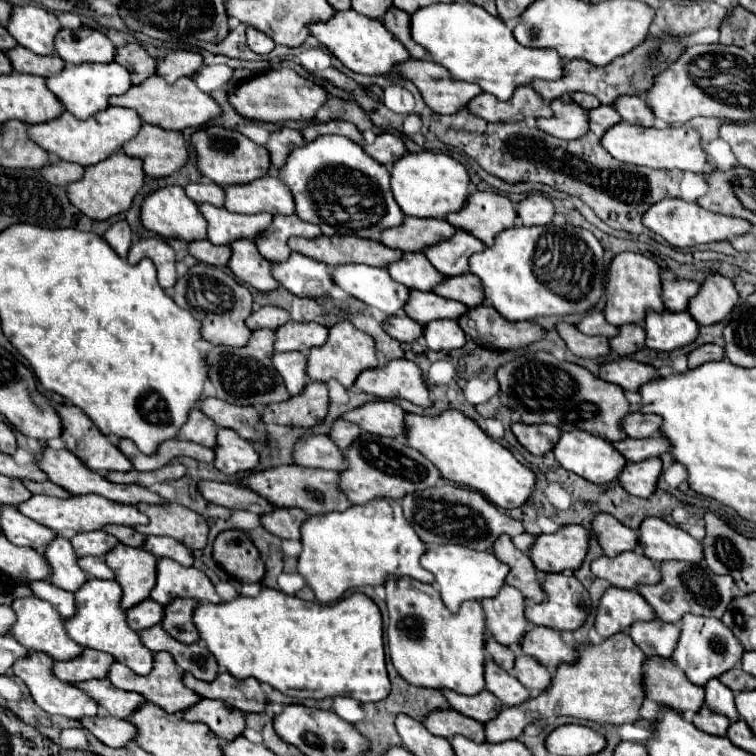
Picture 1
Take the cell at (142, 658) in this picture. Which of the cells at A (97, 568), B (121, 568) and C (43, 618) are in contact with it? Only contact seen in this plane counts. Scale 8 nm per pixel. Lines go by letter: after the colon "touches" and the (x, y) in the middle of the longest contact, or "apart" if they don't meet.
A: touches (101, 579)
B: touches (122, 594)
C: touches (70, 635)

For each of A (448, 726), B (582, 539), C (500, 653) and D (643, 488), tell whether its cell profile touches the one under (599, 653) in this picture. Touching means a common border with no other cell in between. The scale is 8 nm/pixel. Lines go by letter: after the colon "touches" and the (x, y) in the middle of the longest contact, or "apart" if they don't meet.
A: touches (484, 733)
B: apart
C: apart
D: apart

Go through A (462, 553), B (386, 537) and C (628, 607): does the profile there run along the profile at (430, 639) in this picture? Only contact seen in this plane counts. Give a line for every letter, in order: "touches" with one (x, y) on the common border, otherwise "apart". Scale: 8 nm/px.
A: touches (447, 606)
B: touches (409, 577)
C: apart

